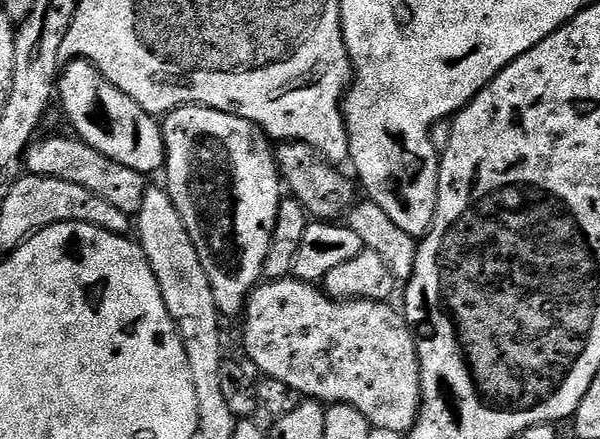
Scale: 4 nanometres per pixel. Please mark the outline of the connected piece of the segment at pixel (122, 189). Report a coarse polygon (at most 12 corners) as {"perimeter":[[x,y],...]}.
{"perimeter":[[80,138],[34,139],[28,175],[87,186],[111,206],[141,209],[146,177]]}

